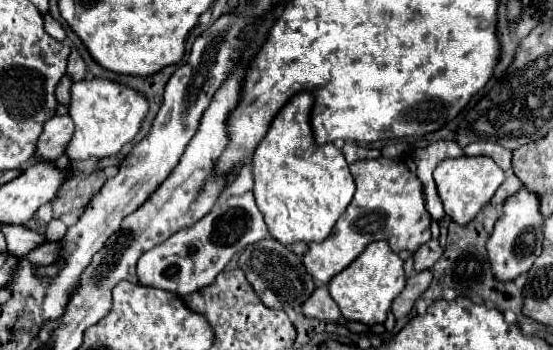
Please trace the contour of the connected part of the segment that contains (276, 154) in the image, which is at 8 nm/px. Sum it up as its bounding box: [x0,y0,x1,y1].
[253,91,355,245]

